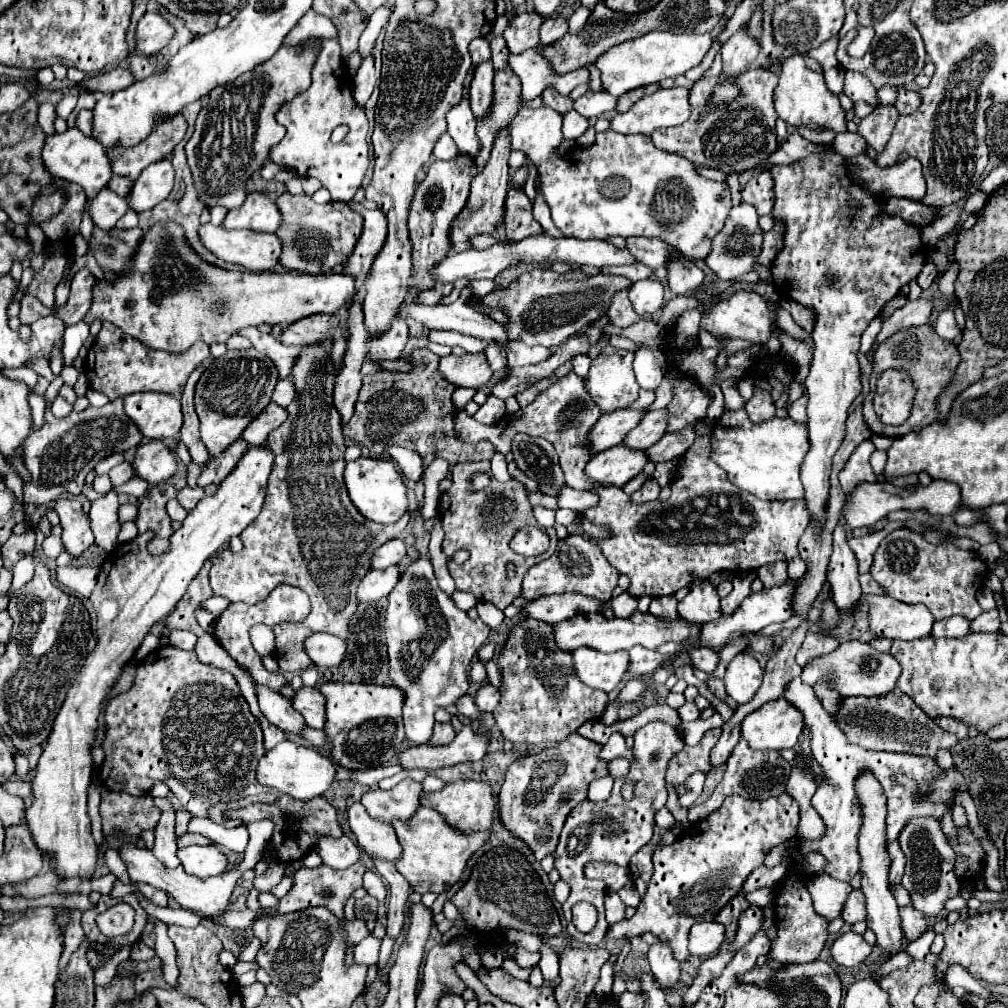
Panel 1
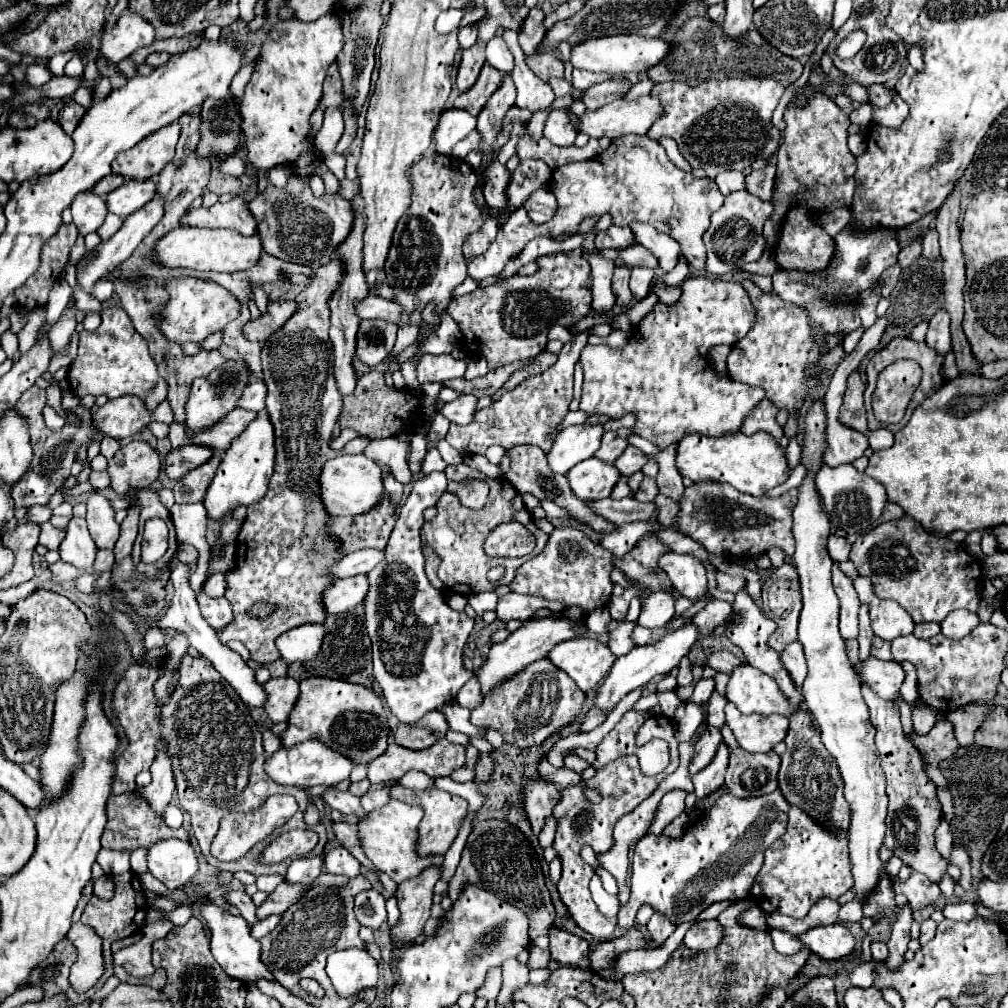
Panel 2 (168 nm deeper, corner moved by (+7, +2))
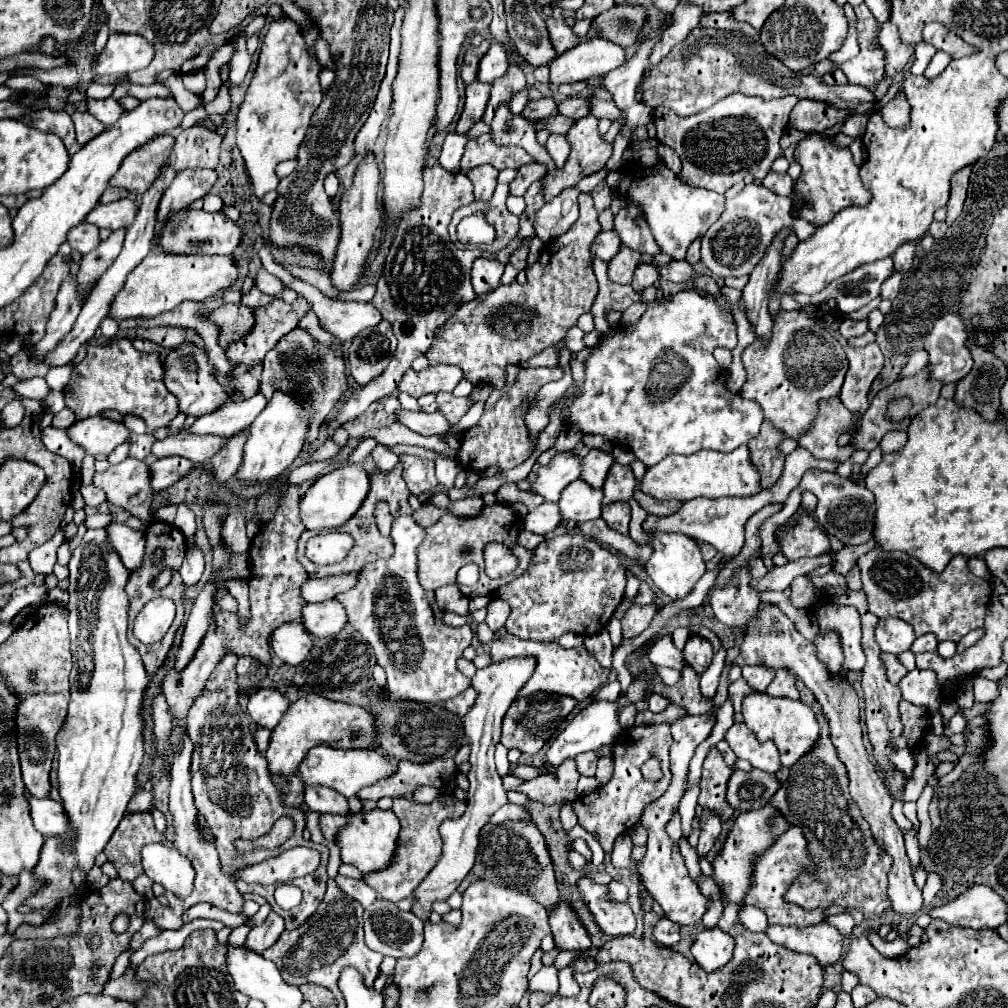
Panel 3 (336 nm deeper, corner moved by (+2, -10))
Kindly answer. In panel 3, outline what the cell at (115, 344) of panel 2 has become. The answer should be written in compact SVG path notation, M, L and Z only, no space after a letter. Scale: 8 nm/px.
M120 339L110 345L92 345L86 357L74 367L70 381L64 391L64 401L76 419L100 415L102 411L114 409L122 415L142 417L152 433L156 427L168 425L178 415L176 397L162 383L162 361L156 353L140 353L132 341Z

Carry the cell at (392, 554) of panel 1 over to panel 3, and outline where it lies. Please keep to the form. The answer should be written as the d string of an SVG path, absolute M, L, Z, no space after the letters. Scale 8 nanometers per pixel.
M358 573L324 577L324 579L308 579L300 587L300 597L306 603L320 603L320 601L326 601L326 599L332 599L336 593L352 587L352 583L356 583L356 575Z

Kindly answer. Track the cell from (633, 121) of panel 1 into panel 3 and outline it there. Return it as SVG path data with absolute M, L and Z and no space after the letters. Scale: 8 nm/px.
M588 115L588 117L580 119L580 121L576 123L576 127L572 127L572 131L568 131L566 141L570 143L570 155L568 155L564 167L554 167L554 169L550 169L550 171L540 179L540 181L542 181L542 189L544 189L544 199L546 199L546 203L548 203L552 197L560 195L566 187L574 187L574 185L578 185L580 179L584 179L584 177L592 175L592 173L600 171L600 169L606 165L606 161L610 159L610 155L612 155L612 145L608 145L608 143L602 141L602 135L598 133L598 121L596 121L594 115Z

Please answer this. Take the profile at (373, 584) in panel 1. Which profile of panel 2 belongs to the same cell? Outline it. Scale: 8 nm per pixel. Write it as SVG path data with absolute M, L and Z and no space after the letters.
M367 575L337 579L323 595L327 613L343 613L343 611L355 609L365 601L367 591L369 591Z

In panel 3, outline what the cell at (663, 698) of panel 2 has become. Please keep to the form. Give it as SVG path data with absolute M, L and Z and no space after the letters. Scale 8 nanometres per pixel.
M652 693L650 697L648 697L648 709L652 711L652 713L660 713L660 711L664 711L666 707L668 707L668 699L666 697L662 697L662 695L658 695L658 693Z

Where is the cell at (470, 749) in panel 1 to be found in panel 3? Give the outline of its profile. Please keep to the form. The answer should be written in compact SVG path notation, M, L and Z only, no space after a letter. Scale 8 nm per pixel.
M436 759L422 765L400 761L398 771L392 779L384 779L380 783L368 785L360 789L356 795L362 801L378 801L382 797L406 797L422 785L440 789L444 783L448 783L448 777L452 773L456 773L456 765L452 759Z

